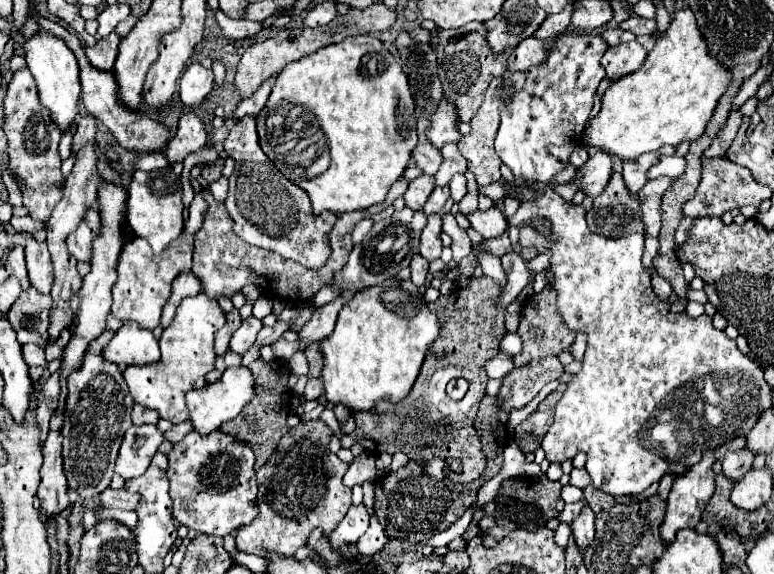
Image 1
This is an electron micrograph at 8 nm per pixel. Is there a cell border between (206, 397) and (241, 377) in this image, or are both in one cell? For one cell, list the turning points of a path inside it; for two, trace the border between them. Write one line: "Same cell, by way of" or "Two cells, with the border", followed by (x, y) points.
Same cell, by way of (221, 400)

